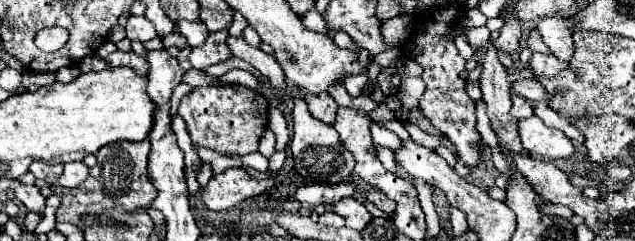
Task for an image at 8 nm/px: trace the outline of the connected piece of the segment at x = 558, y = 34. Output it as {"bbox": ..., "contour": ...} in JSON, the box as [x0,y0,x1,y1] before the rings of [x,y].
{"bbox":[537,17,575,61],"contour":[[[545,17],[537,23],[537,31],[541,33],[543,41],[547,47],[553,51],[563,61],[569,61],[573,57],[575,45],[573,45],[573,35],[569,29],[565,29],[565,19],[563,17]]]}

